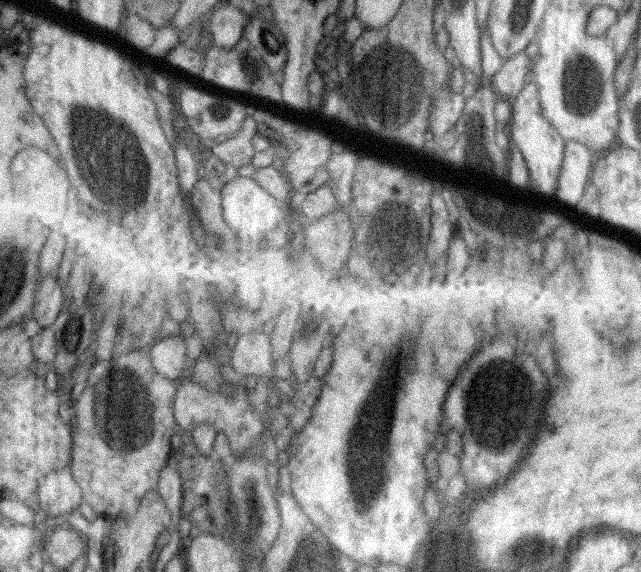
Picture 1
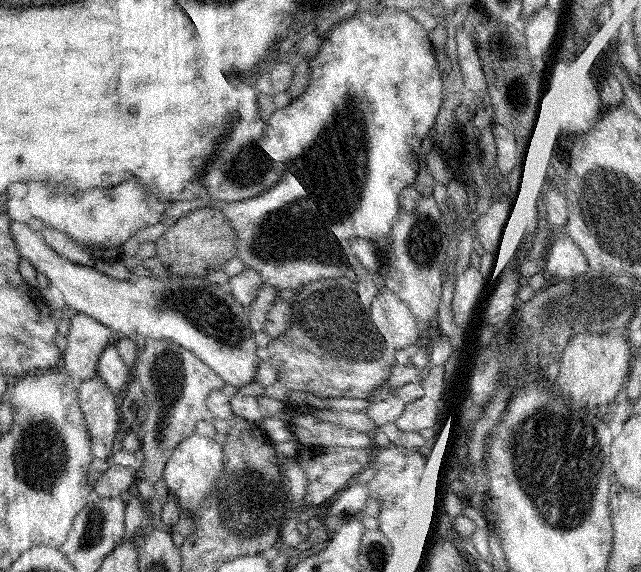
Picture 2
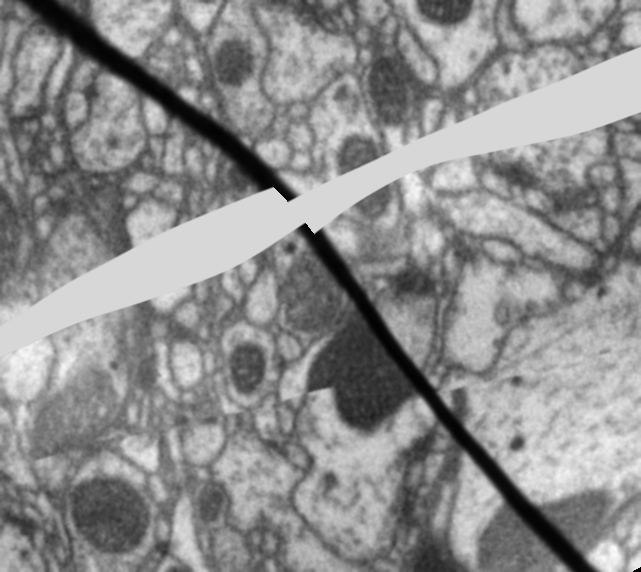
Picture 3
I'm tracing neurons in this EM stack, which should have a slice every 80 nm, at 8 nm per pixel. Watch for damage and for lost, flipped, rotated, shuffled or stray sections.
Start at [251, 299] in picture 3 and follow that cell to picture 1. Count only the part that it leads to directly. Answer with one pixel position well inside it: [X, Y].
[330, 237]

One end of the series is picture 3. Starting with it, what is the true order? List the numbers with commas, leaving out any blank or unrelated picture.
3, 2, 1

